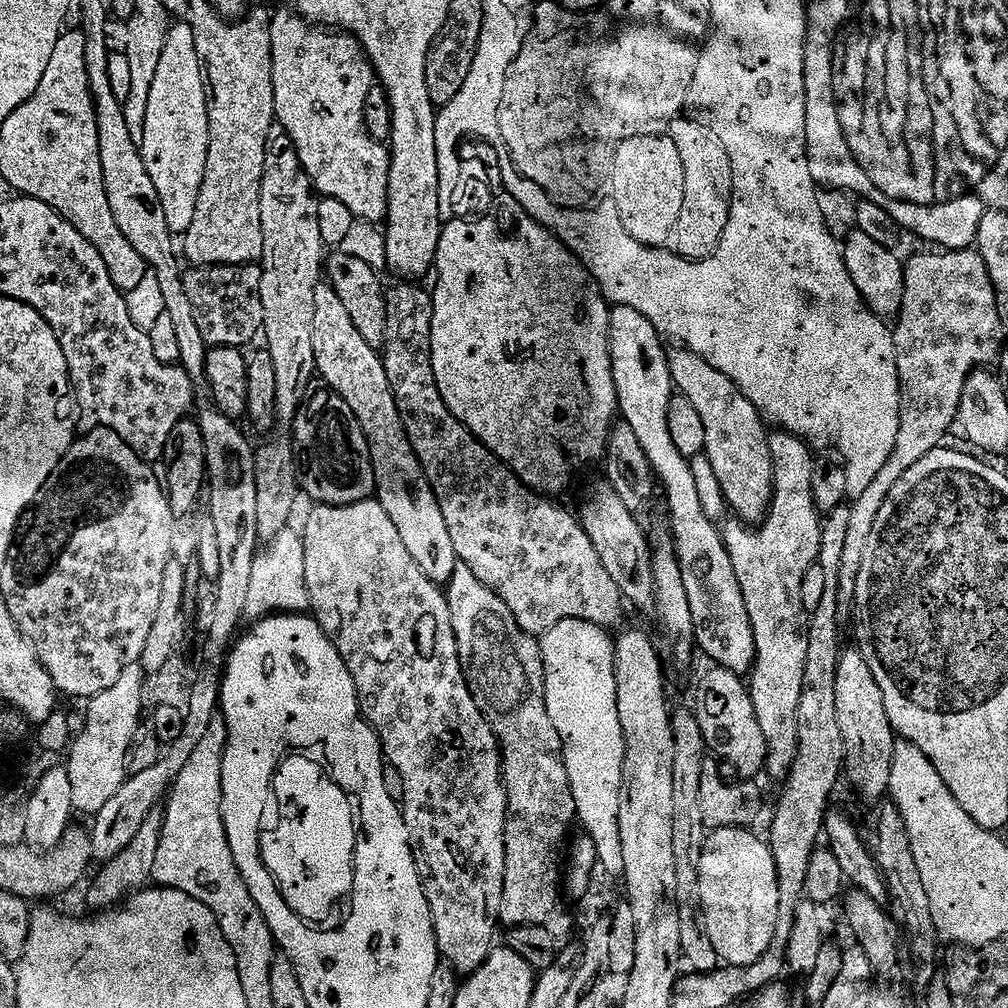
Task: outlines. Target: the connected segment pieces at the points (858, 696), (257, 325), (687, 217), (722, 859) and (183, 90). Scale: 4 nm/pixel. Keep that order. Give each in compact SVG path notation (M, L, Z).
M845 649L836 676L836 711L845 746L846 778L868 802L887 797L897 737L886 714L885 698L859 649Z
M259 263L200 266L188 271L183 273L186 294L190 294L190 306L194 306L198 330L202 330L202 338L206 338L208 345L245 346L263 333L260 283L264 269Z
M696 118L675 120L667 135L671 136L674 146L678 146L682 170L686 170L686 198L682 198L682 218L678 218L674 251L677 256L693 262L709 260L720 248L732 209L730 154L726 154L722 142Z
M715 829L705 842L699 877L707 929L719 959L725 965L746 968L758 962L766 954L778 926L778 874L769 845L752 830Z
M176 22L171 25L163 47L162 58L159 59L158 70L155 71L153 86L150 87L150 96L146 109L145 141L140 145L142 162L146 162L146 174L150 174L155 189L158 190L158 199L162 202L162 211L166 213L166 226L174 234L183 234L190 230L190 222L194 222L194 210L198 210L198 194L202 190L202 182L206 174L206 154L208 153L208 90L204 79L204 65L198 54L198 46L194 46L194 30L187 22Z

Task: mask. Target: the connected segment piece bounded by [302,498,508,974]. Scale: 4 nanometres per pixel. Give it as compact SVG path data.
M369 498L351 506L316 506L313 509L308 516L308 525L302 528L302 539L306 550L306 590L310 590L311 615L320 623L320 628L338 650L342 662L346 662L346 670L350 670L354 678L361 713L368 725L375 728L385 761L396 768L398 774L402 776L402 782L405 783L405 800L402 805L404 821L412 839L412 853L423 872L420 881L432 911L432 921L441 957L457 973L476 973L487 963L488 956L497 943L496 928L501 927L500 911L506 874L504 835L508 825L508 792L504 789L504 766L500 759L500 743L496 741L494 730L488 725L488 719L482 714L482 710L478 710L468 689L468 683L464 677L464 664L458 654L454 626L450 622L450 606L445 589L430 578L426 578L426 574L422 574L422 566L418 566L418 562L410 558L410 550L406 550L402 537L398 535L398 529L394 527L394 522L390 522L390 514L382 510L379 500Z

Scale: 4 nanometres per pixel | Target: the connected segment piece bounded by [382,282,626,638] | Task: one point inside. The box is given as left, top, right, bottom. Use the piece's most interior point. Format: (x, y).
(537, 557)

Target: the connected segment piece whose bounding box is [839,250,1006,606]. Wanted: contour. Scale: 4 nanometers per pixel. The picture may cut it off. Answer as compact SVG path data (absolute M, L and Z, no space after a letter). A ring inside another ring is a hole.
M944 250L936 255L940 256L912 256L904 264L902 310L894 328L901 407L898 442L886 466L882 468L878 478L874 478L874 482L870 484L870 490L866 490L866 494L855 497L850 508L852 514L840 570L839 603L844 606L855 605L858 574L862 570L862 562L868 553L872 535L876 533L880 522L880 512L887 504L888 496L914 465L945 443L944 435L951 430L952 424L954 428L957 423L964 387L973 372L985 366L995 365L1002 355L1000 347L1004 344L1006 325L1000 320L996 288L992 284L990 270L984 259L980 257L979 251Z

